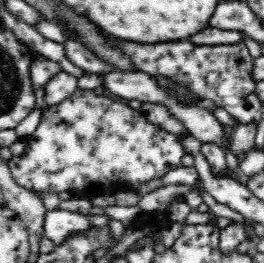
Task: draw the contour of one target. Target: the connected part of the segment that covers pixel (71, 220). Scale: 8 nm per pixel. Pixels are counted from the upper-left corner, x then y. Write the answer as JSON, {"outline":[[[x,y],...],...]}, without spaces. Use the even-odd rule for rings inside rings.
{"outline":[[[55,209],[46,212],[44,217],[44,237],[56,245],[62,244],[72,234],[88,233],[93,228],[86,215],[78,212]]]}

